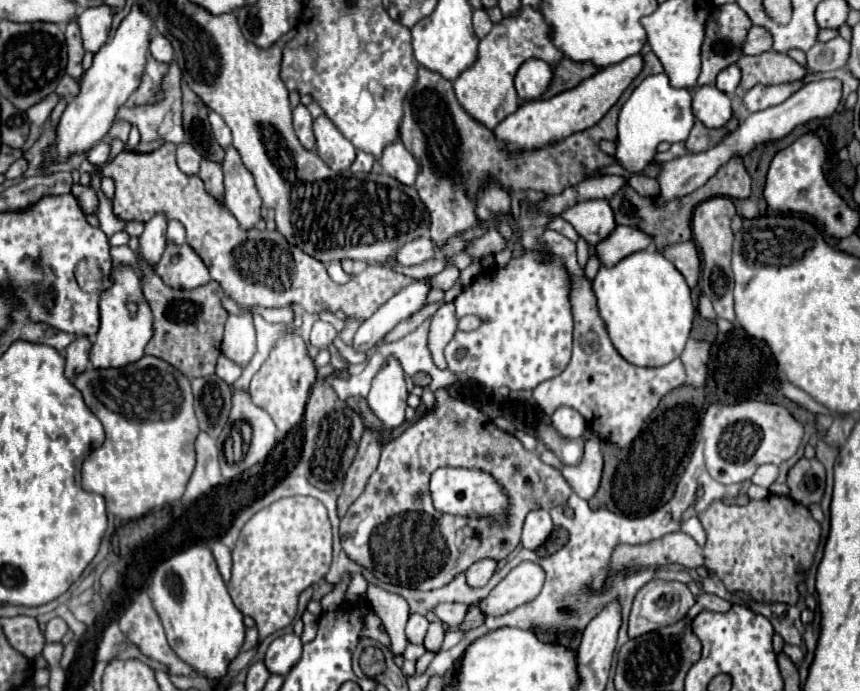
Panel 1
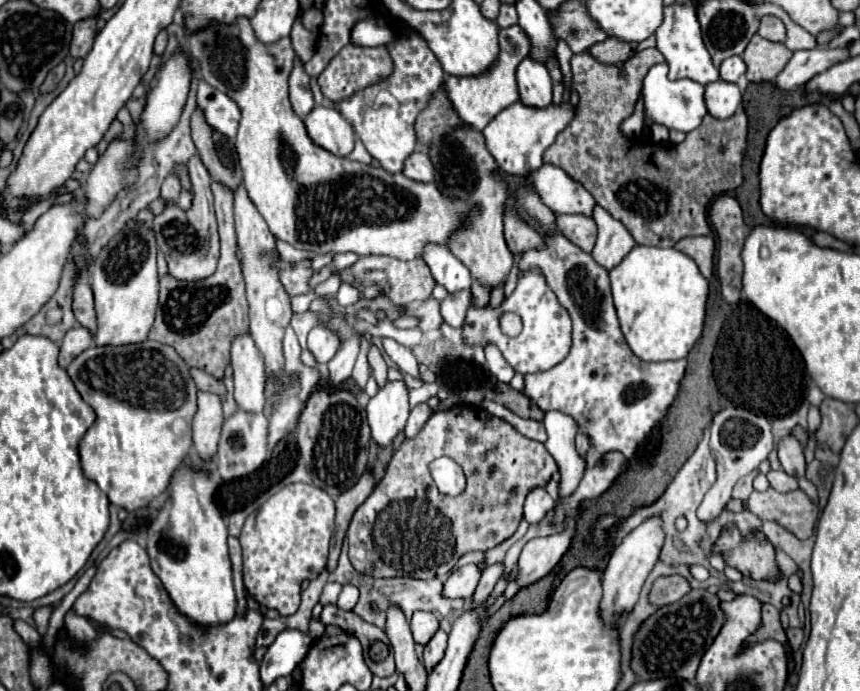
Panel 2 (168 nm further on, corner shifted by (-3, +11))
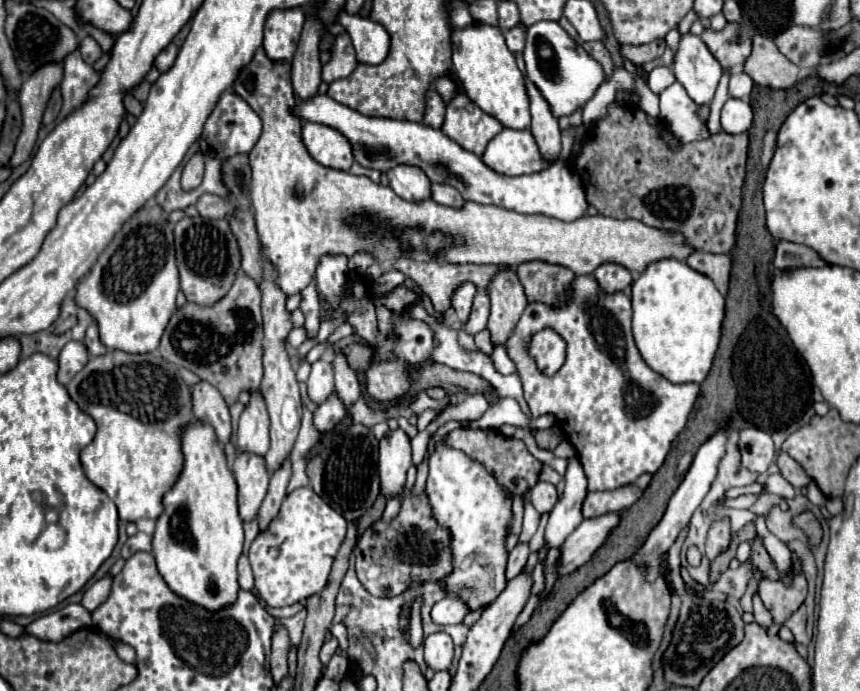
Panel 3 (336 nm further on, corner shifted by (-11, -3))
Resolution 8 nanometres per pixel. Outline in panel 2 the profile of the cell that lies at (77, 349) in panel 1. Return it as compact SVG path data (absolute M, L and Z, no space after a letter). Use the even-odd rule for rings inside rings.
M73 327L65 333L63 343L61 343L61 353L59 353L59 365L67 367L79 353L89 349L93 343L93 335L85 327Z

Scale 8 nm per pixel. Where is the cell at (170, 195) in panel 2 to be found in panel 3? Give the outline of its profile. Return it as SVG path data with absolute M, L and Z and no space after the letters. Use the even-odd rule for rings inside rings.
M199 151L199 153L195 153L195 155L187 161L187 165L185 165L185 169L183 169L181 183L183 183L183 189L185 189L185 191L195 189L195 187L201 183L201 179L203 179L203 169L205 169L203 153Z

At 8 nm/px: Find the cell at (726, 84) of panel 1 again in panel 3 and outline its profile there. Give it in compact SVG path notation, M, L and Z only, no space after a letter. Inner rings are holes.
M733 71L731 73L729 97L739 97L739 99L749 97L751 89L753 89L753 81L751 81L751 77L747 73L743 73L743 71Z

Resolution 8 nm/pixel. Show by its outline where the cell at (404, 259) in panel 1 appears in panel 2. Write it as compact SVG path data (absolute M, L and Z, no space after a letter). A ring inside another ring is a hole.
M427 243L421 257L429 265L435 281L441 283L449 293L471 287L471 271L449 251L449 247L439 243Z

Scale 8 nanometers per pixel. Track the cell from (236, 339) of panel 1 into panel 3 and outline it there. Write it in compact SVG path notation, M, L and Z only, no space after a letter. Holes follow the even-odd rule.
M259 393L251 395L237 429L237 451L265 455L269 451L269 413Z

